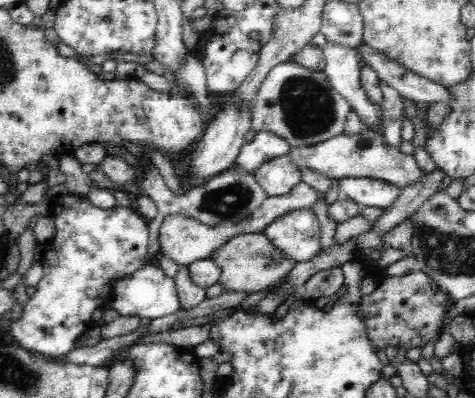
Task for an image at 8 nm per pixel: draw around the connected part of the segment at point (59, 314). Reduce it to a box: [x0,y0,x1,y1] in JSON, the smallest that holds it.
[10,197,148,359]

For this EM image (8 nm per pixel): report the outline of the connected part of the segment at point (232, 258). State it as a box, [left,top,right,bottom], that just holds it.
[209,233,296,294]

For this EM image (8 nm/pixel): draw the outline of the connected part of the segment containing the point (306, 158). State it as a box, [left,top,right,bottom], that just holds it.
[286,128,426,190]

